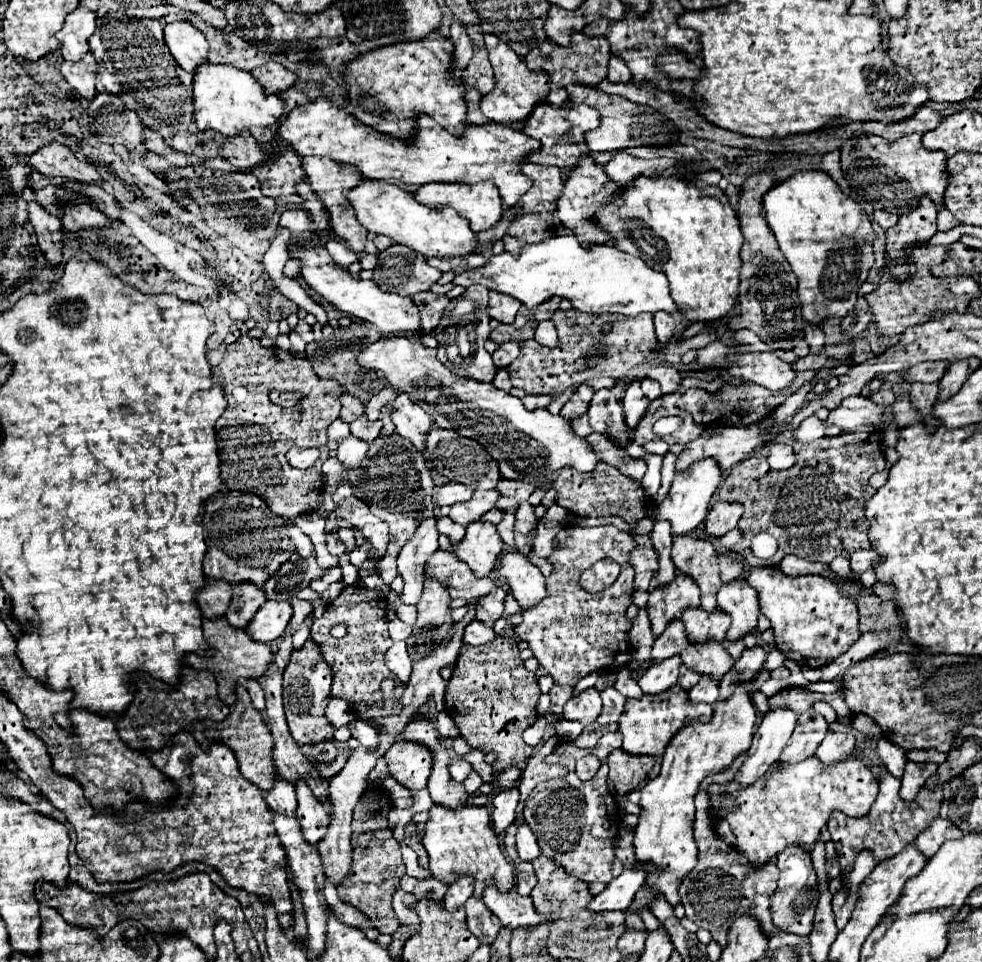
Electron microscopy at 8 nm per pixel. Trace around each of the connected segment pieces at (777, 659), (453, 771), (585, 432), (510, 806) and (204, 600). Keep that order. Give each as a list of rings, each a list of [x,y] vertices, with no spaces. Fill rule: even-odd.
[[[774,649],[774,651],[768,651],[766,663],[764,663],[764,671],[774,671],[776,667],[784,665],[784,661],[786,661],[786,657],[784,657],[784,655],[782,655],[778,649]]]
[[[454,759],[454,761],[450,763],[450,777],[452,777],[454,781],[462,783],[470,773],[472,773],[472,765],[470,765],[468,761],[464,761],[464,759]]]
[[[582,415],[582,417],[574,419],[574,421],[570,421],[570,425],[572,425],[572,429],[574,429],[574,433],[578,437],[588,437],[592,433],[592,427],[588,423],[588,415]]]
[[[518,787],[512,789],[504,789],[498,795],[494,795],[492,799],[492,809],[490,809],[490,821],[494,827],[494,833],[500,837],[506,827],[510,827],[514,823],[514,815],[516,815],[516,805],[518,805]]]
[[[226,581],[206,583],[206,587],[198,591],[198,605],[202,609],[202,615],[206,619],[226,617],[226,611],[230,605],[230,591],[232,591],[232,585]]]

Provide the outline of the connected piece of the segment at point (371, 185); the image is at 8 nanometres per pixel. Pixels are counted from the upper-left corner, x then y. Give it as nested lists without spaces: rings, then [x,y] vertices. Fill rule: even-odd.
[[[360,181],[348,193],[348,201],[356,211],[356,219],[370,231],[390,237],[394,243],[406,245],[424,257],[462,257],[476,249],[476,233],[454,209],[430,209],[420,205],[414,195],[398,185],[384,181]]]

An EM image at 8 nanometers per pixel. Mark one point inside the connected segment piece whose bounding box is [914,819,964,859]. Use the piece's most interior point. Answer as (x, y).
(929, 841)

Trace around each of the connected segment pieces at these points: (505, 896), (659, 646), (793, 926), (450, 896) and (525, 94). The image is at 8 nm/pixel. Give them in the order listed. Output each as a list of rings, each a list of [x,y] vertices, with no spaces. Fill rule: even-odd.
[[[488,885],[484,889],[482,901],[508,929],[532,929],[542,923],[542,915],[536,911],[532,899],[518,895],[516,889],[512,889],[510,893],[500,893],[496,887]]]
[[[672,621],[666,631],[654,641],[652,647],[652,661],[660,663],[664,659],[670,659],[674,655],[682,655],[682,651],[688,647],[688,639],[686,639],[686,631],[682,621]]]
[[[788,847],[784,853],[778,855],[778,869],[780,871],[780,879],[778,879],[778,889],[770,899],[770,913],[772,913],[772,923],[780,929],[780,931],[788,931],[794,935],[810,935],[812,925],[814,925],[814,911],[818,907],[818,901],[800,901],[802,891],[804,889],[816,889],[818,881],[816,881],[816,871],[812,867],[810,855],[800,849],[800,847]],[[786,865],[790,867],[790,873],[786,875]]]
[[[460,877],[456,883],[452,883],[444,897],[446,911],[452,913],[458,907],[462,907],[472,897],[472,889],[474,889],[474,879],[470,879],[470,877]]]
[[[484,35],[484,41],[486,41],[486,49],[490,53],[490,63],[492,63],[494,75],[496,75],[496,89],[482,97],[480,109],[494,123],[502,123],[502,125],[520,123],[522,125],[530,117],[532,107],[536,107],[538,103],[546,103],[546,95],[550,91],[548,75],[530,71],[526,67],[526,63],[496,35]]]

